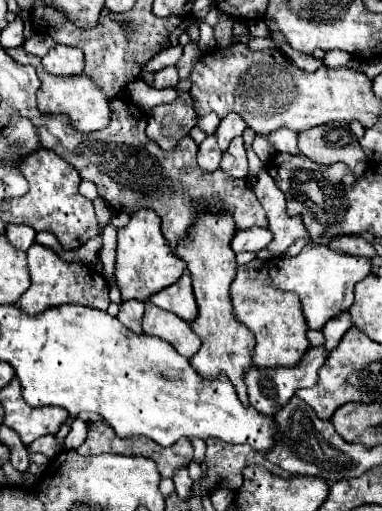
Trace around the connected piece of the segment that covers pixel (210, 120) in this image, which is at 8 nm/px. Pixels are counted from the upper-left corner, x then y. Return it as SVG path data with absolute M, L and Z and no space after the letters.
M209 113L198 119L198 126L207 134L212 135L220 124L220 118L215 113Z

